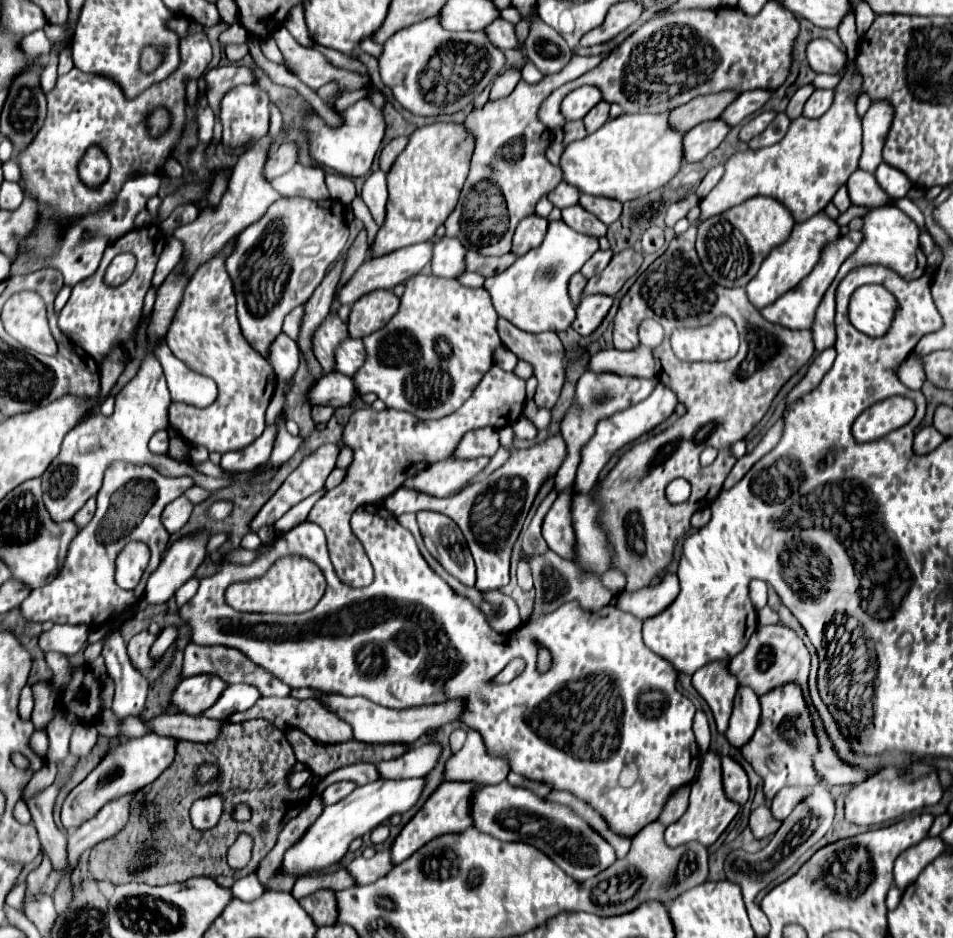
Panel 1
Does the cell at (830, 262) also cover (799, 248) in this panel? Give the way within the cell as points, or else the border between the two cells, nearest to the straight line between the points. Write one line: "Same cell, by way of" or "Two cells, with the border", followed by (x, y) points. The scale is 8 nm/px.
Two cells, with the border (760, 311), (800, 284), (814, 269), (814, 266), (817, 266), (823, 249), (830, 242), (837, 241), (841, 236)

